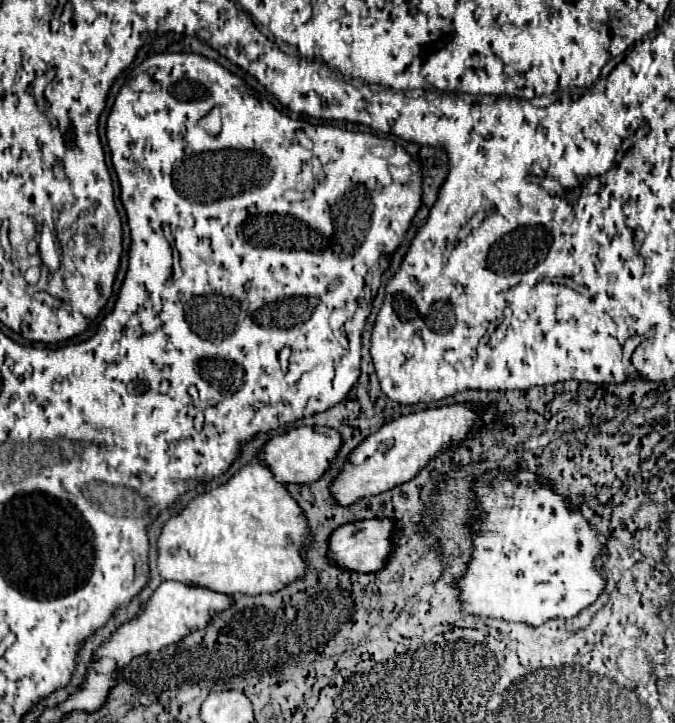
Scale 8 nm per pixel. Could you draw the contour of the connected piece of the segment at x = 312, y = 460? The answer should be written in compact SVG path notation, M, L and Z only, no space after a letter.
M295 427L267 441L261 451L261 463L267 465L281 483L313 483L331 467L331 461L337 457L341 445L343 437L333 427Z

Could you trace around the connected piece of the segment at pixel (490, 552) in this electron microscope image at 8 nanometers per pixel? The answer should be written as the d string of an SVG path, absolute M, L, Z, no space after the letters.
M521 469L517 479L507 479L505 473L483 477L475 491L485 517L475 523L473 533L477 535L473 535L473 559L467 565L467 573L457 581L467 613L523 621L537 627L547 619L575 617L599 597L605 583L597 561L605 551L605 537L593 531L579 511L571 511L569 503L561 495L557 495L551 487L539 487L539 477L527 469Z

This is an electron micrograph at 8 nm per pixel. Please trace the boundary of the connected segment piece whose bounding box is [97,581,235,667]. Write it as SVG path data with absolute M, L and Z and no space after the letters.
M163 581L159 589L153 593L153 597L147 601L147 605L141 609L139 617L121 625L115 631L115 635L97 651L97 655L111 657L119 663L119 667L127 667L133 657L161 651L167 645L181 641L195 629L205 629L215 613L229 609L233 603L235 603L235 595L215 593L211 589L203 589L199 585L187 585L179 581Z

